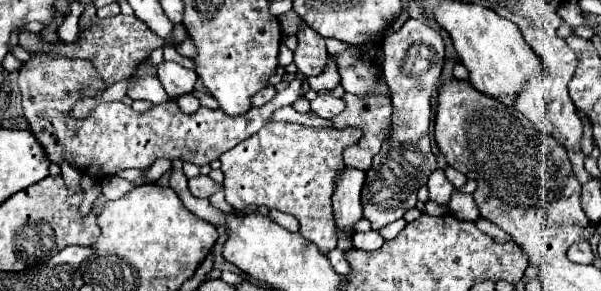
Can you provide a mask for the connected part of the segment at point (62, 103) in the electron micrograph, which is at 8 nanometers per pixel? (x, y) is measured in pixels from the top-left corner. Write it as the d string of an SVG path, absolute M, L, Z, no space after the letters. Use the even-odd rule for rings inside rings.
M31 57L19 69L19 87L23 95L23 115L31 125L33 135L43 145L53 163L61 159L81 163L79 169L93 177L115 175L119 169L147 169L155 159L165 157L169 161L181 159L199 167L219 159L225 151L241 143L269 123L275 109L291 105L299 99L301 81L293 79L291 85L275 95L275 99L263 107L253 107L247 115L229 117L221 109L201 107L193 115L181 113L175 101L155 105L151 111L137 113L121 101L99 103L87 119L69 117L69 109L83 97L97 95L105 89L105 83L97 79L91 63L69 57Z

